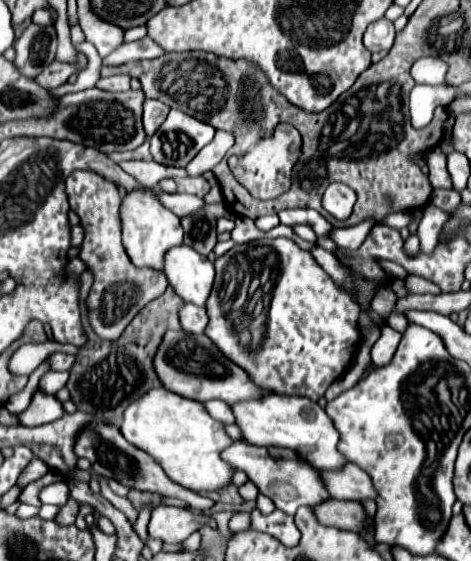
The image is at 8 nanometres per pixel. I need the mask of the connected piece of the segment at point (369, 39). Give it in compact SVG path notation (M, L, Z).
M386 17L378 19L376 23L368 25L366 33L364 33L364 45L368 51L388 51L394 43L394 25L392 21L388 21Z

